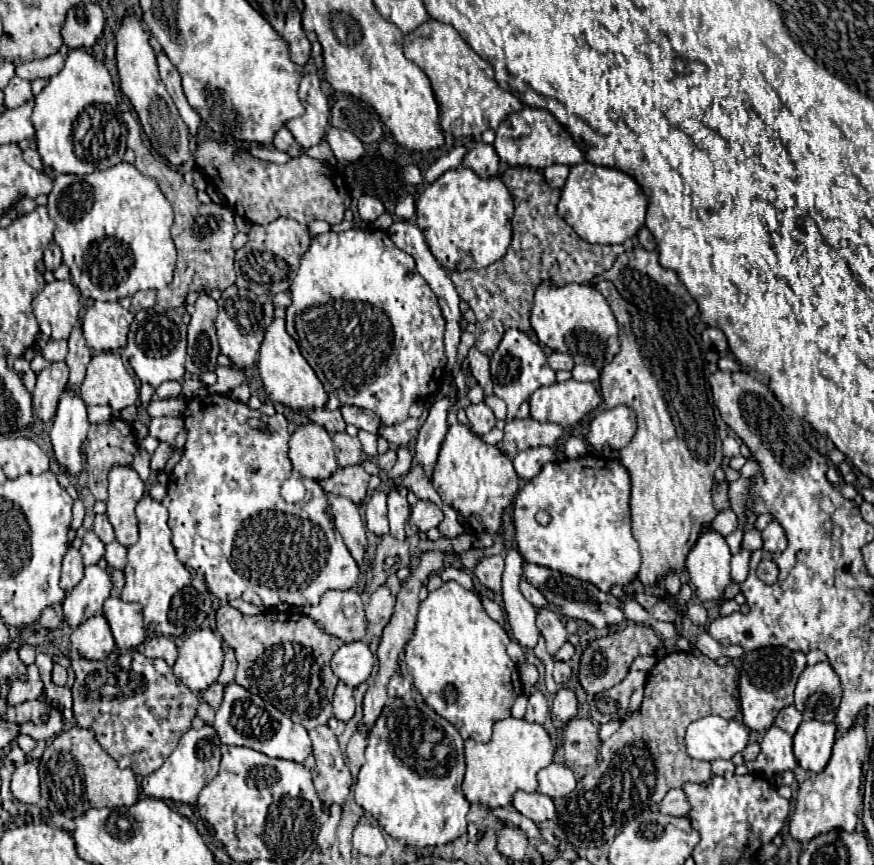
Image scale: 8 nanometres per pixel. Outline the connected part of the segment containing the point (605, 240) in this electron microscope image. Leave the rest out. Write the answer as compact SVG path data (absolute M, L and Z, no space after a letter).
M591 162L571 166L567 184L561 190L559 216L563 216L583 240L591 244L621 244L639 232L645 224L645 214L647 194L629 174Z

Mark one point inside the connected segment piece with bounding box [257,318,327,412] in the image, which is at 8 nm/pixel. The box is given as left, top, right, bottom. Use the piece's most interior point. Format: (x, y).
(287, 378)

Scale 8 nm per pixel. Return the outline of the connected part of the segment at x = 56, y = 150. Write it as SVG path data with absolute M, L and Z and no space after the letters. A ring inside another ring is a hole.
M69 50L63 70L57 76L49 78L47 86L35 96L35 106L31 114L37 152L41 154L43 164L51 166L53 172L83 176L97 170L95 164L79 160L73 152L73 124L77 122L77 116L91 104L109 104L113 108L117 106L111 76L103 66L103 62L95 60L85 50Z

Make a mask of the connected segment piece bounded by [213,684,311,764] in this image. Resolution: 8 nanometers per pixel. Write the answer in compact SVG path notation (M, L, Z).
M229 684L225 688L225 698L215 714L213 728L223 744L247 746L251 750L267 754L269 758L283 758L303 764L305 758L311 754L311 738L301 724L293 724L275 706L263 702L259 696L251 696L251 692L239 688L239 684Z

